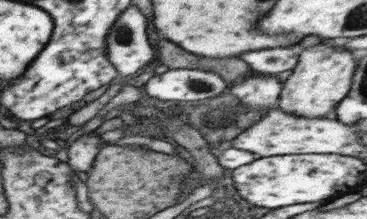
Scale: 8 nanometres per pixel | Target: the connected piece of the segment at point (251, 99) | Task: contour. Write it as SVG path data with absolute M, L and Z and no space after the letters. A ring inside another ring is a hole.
M258 75L236 81L230 87L232 87L233 95L242 104L246 103L246 107L254 107L254 111L256 111L258 109L270 109L278 103L283 83L280 82L278 75Z

